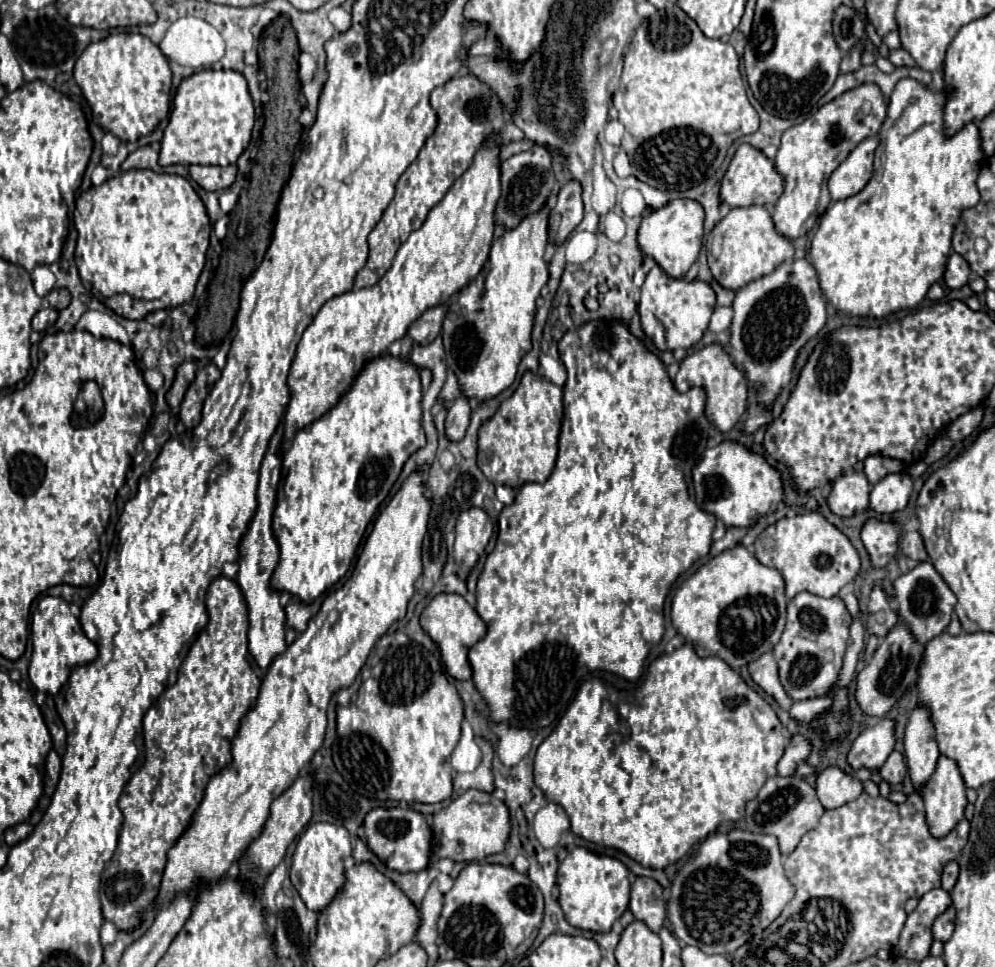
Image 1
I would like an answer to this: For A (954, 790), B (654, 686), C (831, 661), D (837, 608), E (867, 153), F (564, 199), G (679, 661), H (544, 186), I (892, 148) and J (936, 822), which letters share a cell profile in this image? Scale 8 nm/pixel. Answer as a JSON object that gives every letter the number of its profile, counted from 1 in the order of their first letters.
{"A":1,"B":2,"C":3,"D":3,"E":4,"F":5,"G":2,"H":6,"I":7,"J":1}

